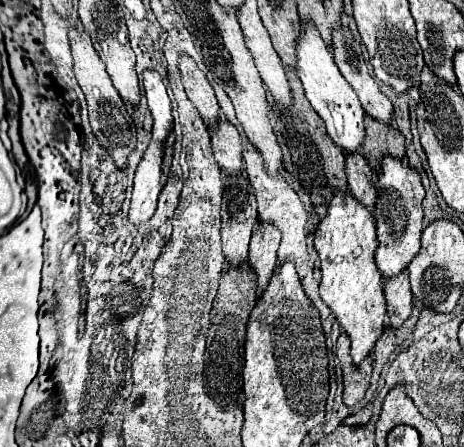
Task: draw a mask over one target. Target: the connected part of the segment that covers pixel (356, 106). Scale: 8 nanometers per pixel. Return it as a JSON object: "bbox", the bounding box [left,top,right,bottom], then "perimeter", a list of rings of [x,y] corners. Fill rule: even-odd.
{"bbox":[296,25,366,153],"perimeter":[[[302,25],[302,33],[298,39],[296,75],[300,77],[300,81],[304,85],[304,91],[306,91],[310,105],[324,119],[330,139],[344,153],[360,153],[362,145],[364,145],[364,137],[366,137],[366,127],[364,127],[366,111],[362,109],[358,95],[354,95],[354,89],[342,77],[340,69],[334,63],[330,49],[322,41],[322,37],[314,25]]]}

